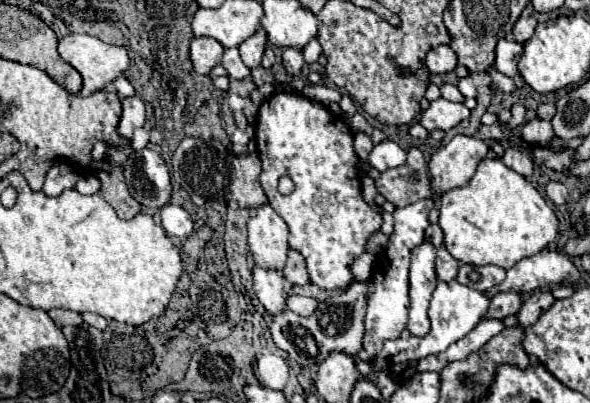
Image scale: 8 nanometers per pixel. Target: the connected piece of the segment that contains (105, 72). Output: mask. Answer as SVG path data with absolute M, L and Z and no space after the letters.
M66 35L58 41L58 53L60 57L70 63L84 79L84 87L82 91L78 93L80 97L88 97L90 93L94 91L100 91L104 89L108 83L112 83L120 73L126 71L130 59L128 59L128 53L124 47L116 47L116 45L108 45L104 41L100 41L98 37L92 37L92 35Z

